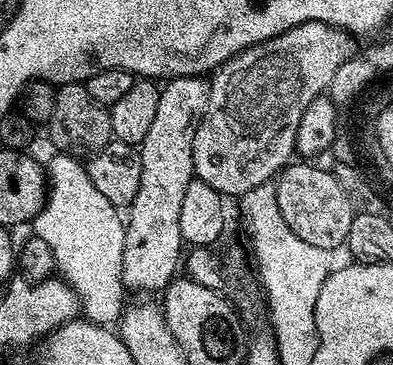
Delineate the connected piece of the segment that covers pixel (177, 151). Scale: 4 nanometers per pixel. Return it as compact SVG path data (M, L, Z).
M191 75L167 80L160 87L154 122L146 132L144 140L138 145L142 161L142 182L138 184L138 194L134 196L131 207L127 208L124 224L122 281L129 292L156 290L159 292L177 278L178 268L182 263L180 247L185 246L182 229L178 225L180 210L182 210L182 193L186 193L186 185L190 185L190 181L194 177L194 161L192 160L194 157L194 133L208 108L209 86L209 80L205 76Z

